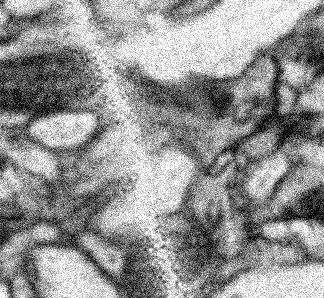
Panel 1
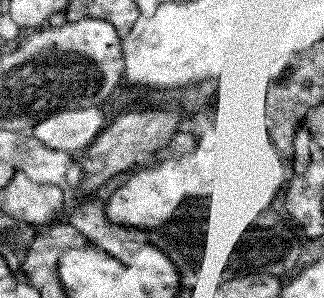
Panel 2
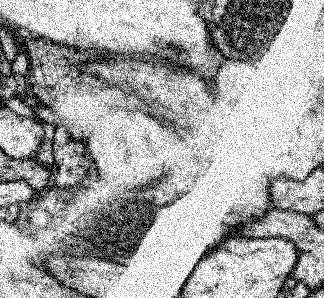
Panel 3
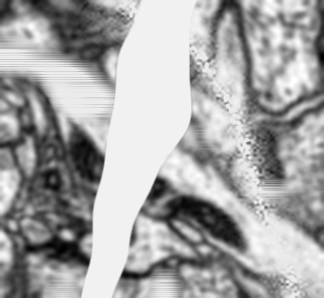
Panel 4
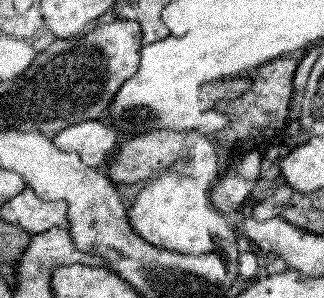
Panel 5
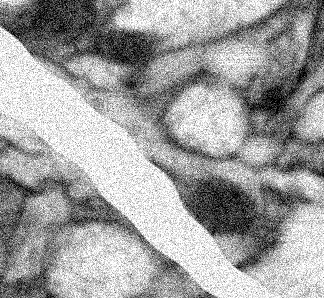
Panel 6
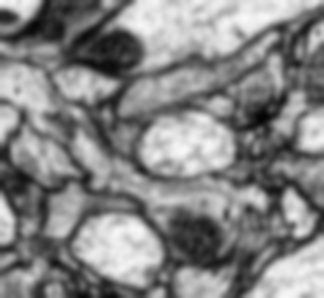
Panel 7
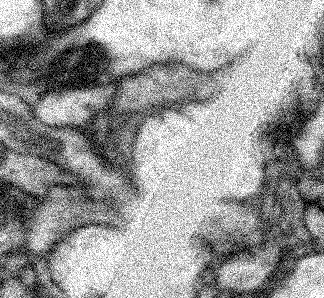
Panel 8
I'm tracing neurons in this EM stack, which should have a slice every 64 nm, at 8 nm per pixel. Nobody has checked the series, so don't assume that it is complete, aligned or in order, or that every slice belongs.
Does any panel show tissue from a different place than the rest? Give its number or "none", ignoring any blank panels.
4

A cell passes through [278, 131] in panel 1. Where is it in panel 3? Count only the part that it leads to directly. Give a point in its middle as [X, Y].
[45, 115]

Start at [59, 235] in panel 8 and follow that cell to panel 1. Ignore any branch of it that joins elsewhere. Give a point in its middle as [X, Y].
[8, 263]

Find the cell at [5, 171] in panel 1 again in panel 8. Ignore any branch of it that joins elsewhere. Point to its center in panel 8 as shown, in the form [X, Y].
[32, 174]

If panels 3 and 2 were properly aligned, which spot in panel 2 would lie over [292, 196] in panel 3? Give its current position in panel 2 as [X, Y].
[50, 204]

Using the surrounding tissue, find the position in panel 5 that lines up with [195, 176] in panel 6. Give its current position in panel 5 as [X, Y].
[166, 270]

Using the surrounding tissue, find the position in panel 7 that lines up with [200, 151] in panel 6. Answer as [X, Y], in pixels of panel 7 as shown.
[173, 177]

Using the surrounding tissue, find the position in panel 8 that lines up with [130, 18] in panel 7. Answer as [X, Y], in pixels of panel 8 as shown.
[100, 26]

